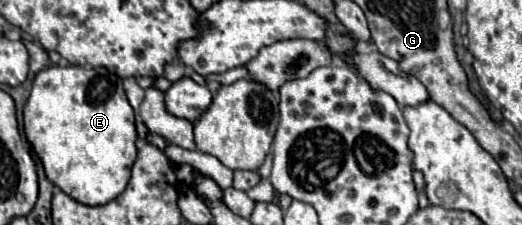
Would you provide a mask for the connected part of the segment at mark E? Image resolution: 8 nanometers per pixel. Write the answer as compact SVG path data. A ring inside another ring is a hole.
M49 66L43 68L33 82L29 100L23 110L23 130L35 154L43 162L47 178L67 196L81 204L99 206L117 198L131 176L131 166L137 156L135 114L123 92L121 78L107 68L83 66Z

